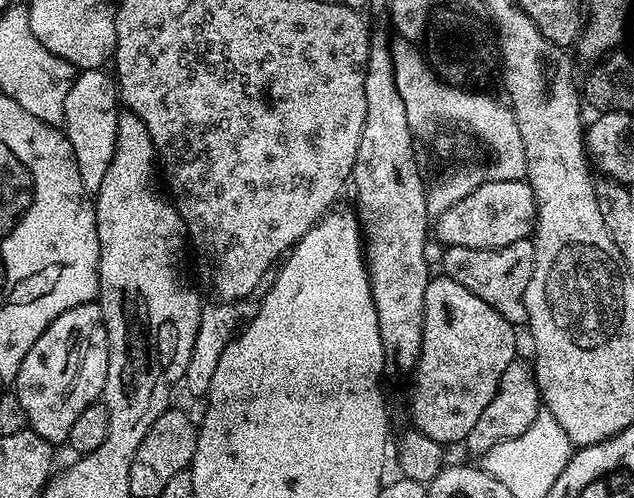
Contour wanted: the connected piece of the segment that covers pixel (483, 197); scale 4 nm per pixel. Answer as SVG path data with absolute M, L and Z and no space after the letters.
M523 180L483 181L456 204L443 209L434 222L434 238L443 247L467 246L471 249L498 249L527 239L535 229L536 199L528 182Z

